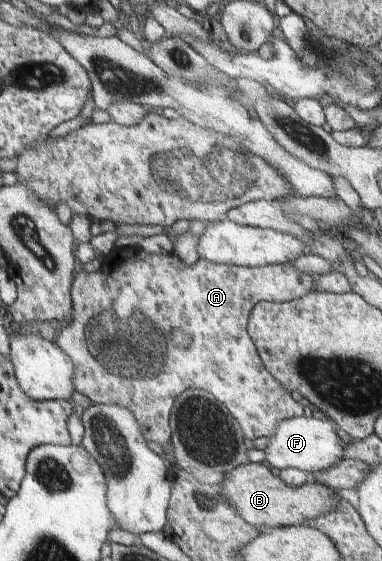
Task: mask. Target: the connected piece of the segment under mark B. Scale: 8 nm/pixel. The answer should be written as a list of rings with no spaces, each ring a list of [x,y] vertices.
[[[262,462],[231,466],[224,483],[224,497],[230,505],[236,505],[240,515],[250,523],[262,529],[269,527],[299,526],[314,521],[317,517],[328,515],[338,507],[340,496],[332,487],[322,485],[320,481],[309,480],[306,484],[296,487],[288,485],[279,475],[274,475],[268,465]]]

